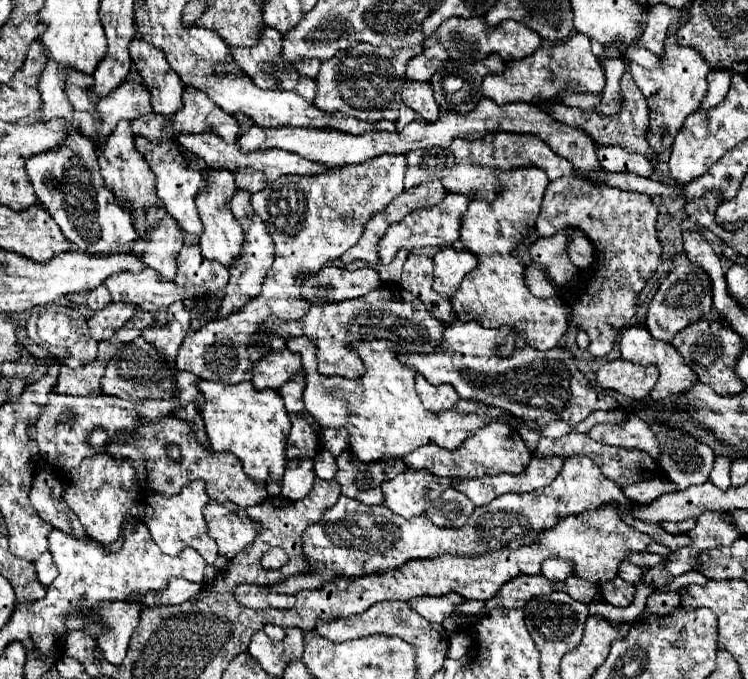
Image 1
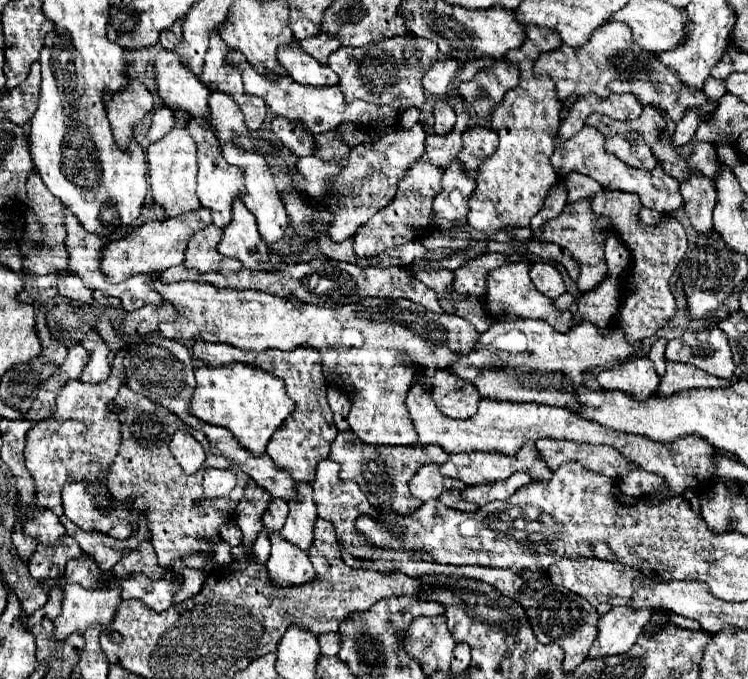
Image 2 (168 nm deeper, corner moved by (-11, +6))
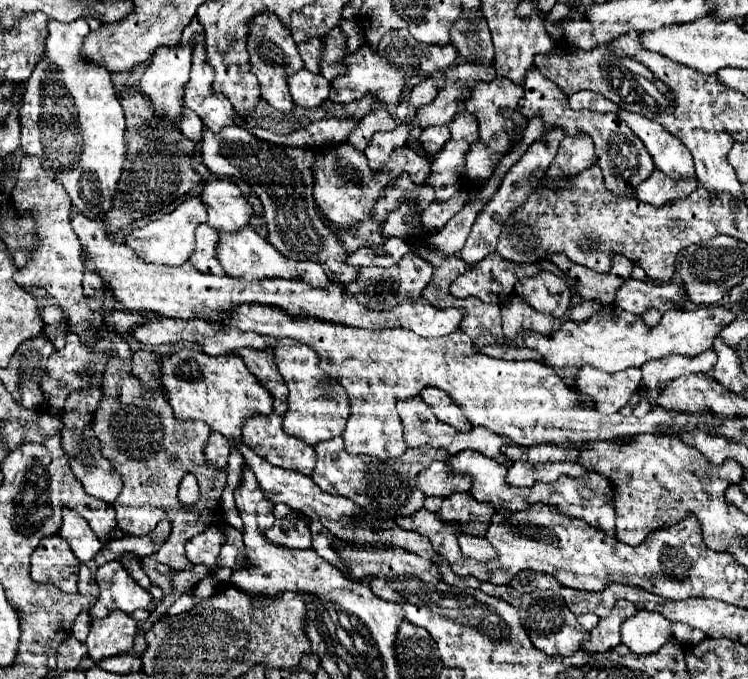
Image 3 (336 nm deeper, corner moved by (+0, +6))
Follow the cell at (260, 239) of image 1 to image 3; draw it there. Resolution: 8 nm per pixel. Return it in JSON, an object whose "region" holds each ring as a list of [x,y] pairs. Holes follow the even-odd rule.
{"region":[[[190,21],[188,23],[188,29],[184,29],[182,33],[182,39],[180,43],[188,43],[192,41],[192,45],[196,45],[196,49],[192,49],[192,73],[190,73],[190,79],[188,79],[188,85],[184,89],[184,105],[188,109],[192,109],[200,119],[202,123],[210,129],[210,131],[220,131],[224,125],[232,125],[232,103],[222,95],[222,93],[216,93],[212,89],[212,81],[214,81],[214,73],[212,73],[212,67],[208,65],[206,61],[206,53],[204,53],[204,29],[198,21]]]}

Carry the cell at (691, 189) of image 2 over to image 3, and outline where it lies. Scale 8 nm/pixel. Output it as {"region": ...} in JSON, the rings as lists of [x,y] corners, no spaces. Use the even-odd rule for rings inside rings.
{"region":[[[626,109],[618,111],[620,121],[624,121],[632,133],[646,145],[648,153],[654,159],[656,169],[662,173],[680,179],[680,177],[694,177],[694,163],[688,149],[678,141],[678,137],[670,135],[660,123],[650,121],[644,115],[630,113]]]}

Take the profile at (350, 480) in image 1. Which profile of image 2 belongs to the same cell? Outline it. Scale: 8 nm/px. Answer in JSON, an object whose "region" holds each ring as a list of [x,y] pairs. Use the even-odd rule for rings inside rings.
{"region":[[[337,435],[329,453],[329,459],[341,463],[339,477],[355,481],[373,507],[389,507],[389,511],[397,511],[401,515],[407,515],[421,505],[421,501],[411,497],[407,481],[419,471],[421,465],[443,463],[447,461],[447,457],[449,455],[443,453],[439,445],[407,445],[407,447],[383,445],[383,449],[379,449],[379,445],[363,445],[363,441],[359,441],[359,437],[355,435],[343,435],[343,437]]]}

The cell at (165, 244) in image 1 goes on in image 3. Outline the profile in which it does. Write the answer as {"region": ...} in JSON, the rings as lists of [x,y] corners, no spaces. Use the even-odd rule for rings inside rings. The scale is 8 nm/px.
{"region":[[[176,45],[176,47],[160,47],[154,57],[152,63],[148,65],[148,69],[142,75],[142,83],[140,89],[142,93],[154,103],[154,107],[158,111],[162,111],[166,117],[162,117],[166,123],[178,127],[180,123],[180,111],[184,107],[182,95],[184,95],[184,83],[190,77],[190,59],[192,59],[192,45]]]}

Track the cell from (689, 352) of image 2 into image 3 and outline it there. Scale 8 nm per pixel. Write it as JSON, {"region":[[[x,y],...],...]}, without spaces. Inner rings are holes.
{"region":[[[704,351],[700,357],[670,355],[664,359],[648,361],[640,367],[642,369],[642,383],[640,383],[642,397],[648,399],[648,393],[660,393],[670,381],[674,381],[680,375],[710,373],[714,365],[716,365],[714,351]]]}

